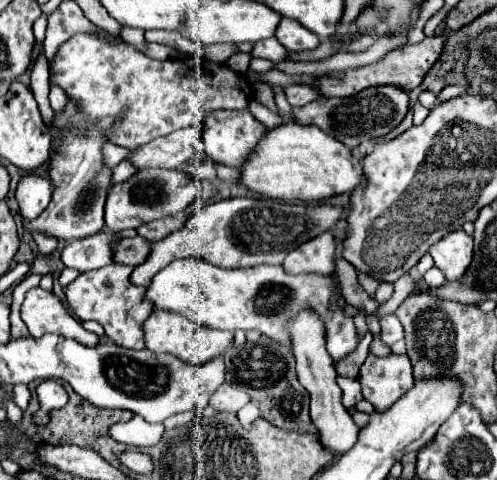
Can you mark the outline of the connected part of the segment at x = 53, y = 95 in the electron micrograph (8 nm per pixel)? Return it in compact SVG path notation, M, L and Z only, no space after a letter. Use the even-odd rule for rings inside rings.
M51 84L49 101L54 113L60 114L61 112L63 112L68 102L68 97L59 86Z

